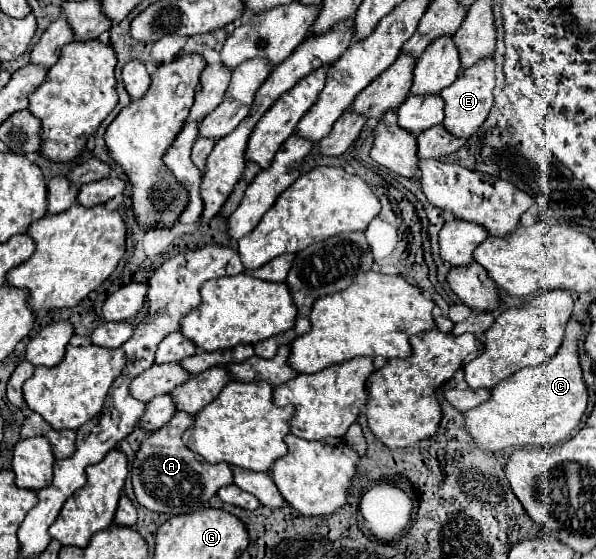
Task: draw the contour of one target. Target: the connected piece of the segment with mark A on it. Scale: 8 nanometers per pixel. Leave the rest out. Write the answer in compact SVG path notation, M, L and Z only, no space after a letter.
M178 411L172 421L160 431L154 431L142 441L134 461L132 461L132 485L140 505L150 511L160 511L168 515L182 515L190 511L200 511L212 495L224 485L232 485L232 471L226 463L210 465L198 453L192 453L182 443L182 433L194 423L194 415Z

